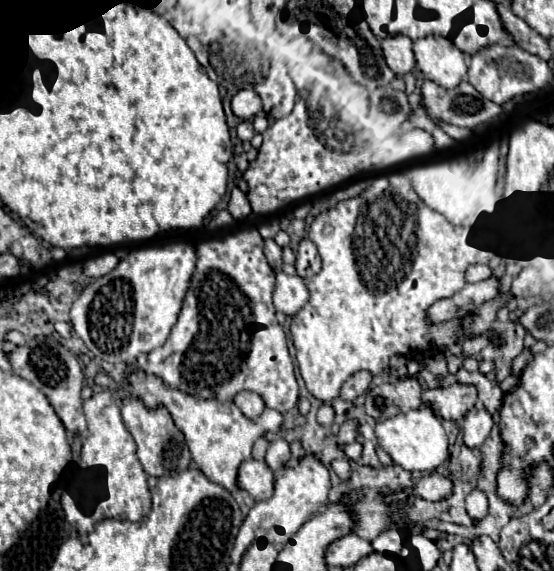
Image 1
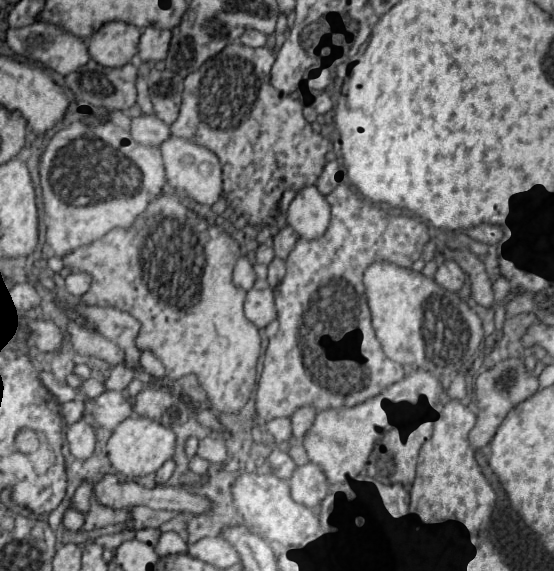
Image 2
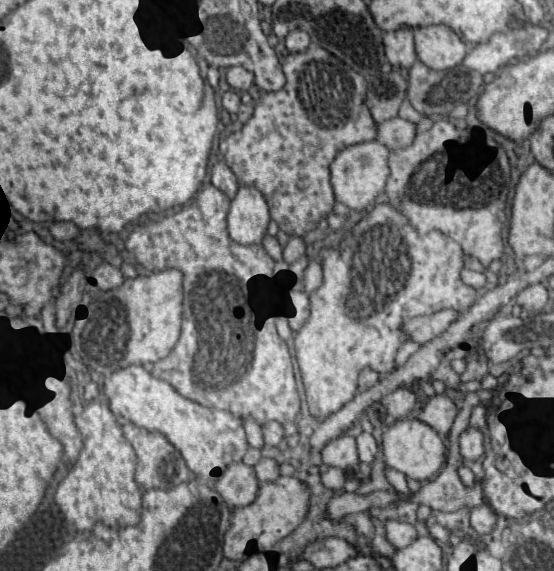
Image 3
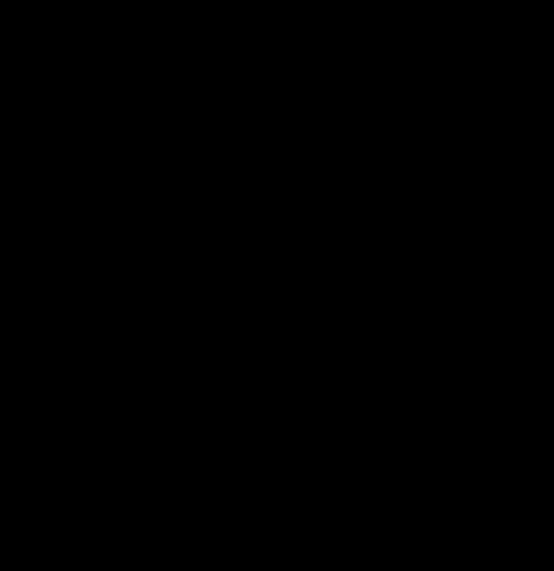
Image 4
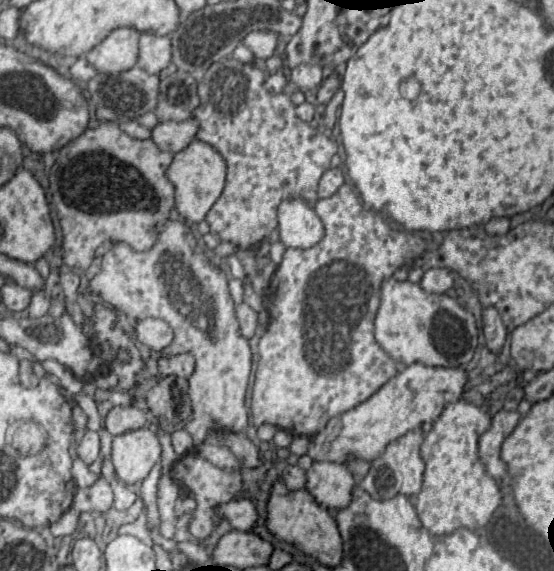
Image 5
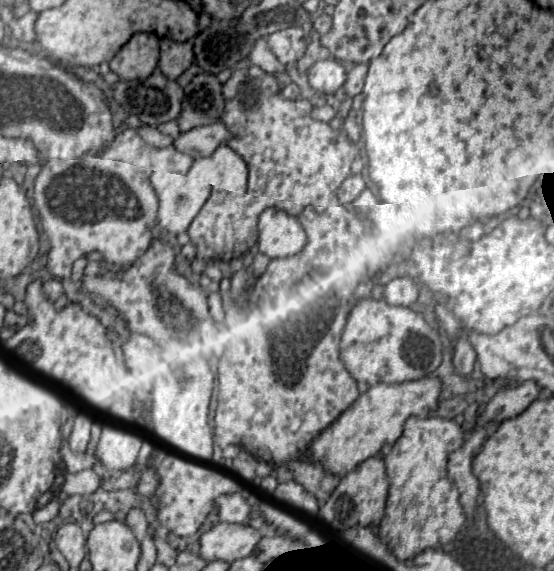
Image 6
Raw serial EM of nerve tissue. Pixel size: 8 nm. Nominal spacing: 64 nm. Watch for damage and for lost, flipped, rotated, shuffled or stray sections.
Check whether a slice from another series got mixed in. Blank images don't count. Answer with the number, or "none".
none

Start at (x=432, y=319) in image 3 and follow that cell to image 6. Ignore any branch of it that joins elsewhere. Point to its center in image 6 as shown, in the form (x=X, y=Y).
(x=138, y=351)

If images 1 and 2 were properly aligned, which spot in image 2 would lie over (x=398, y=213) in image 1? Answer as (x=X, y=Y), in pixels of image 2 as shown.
(x=155, y=225)

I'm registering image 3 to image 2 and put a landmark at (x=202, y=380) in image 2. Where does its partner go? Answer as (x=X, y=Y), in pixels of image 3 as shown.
(x=351, y=380)

